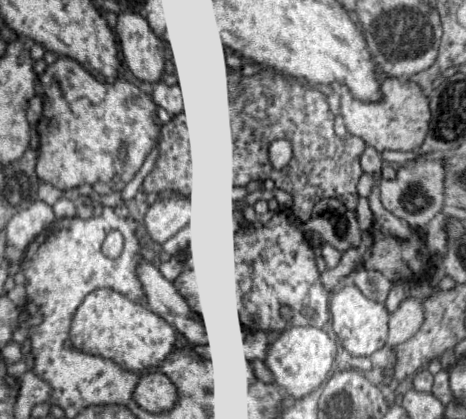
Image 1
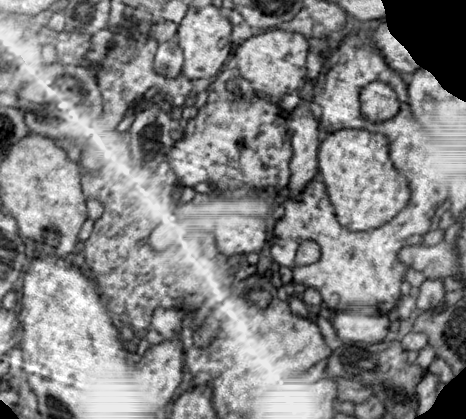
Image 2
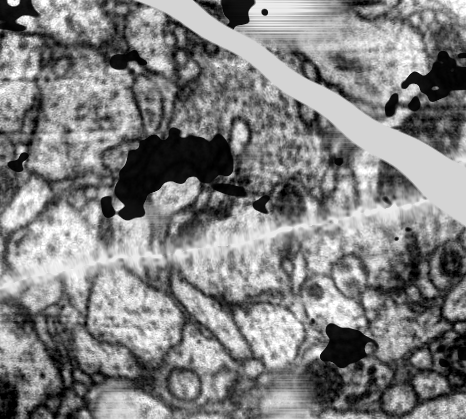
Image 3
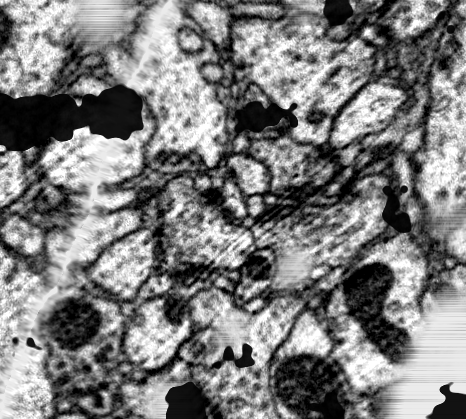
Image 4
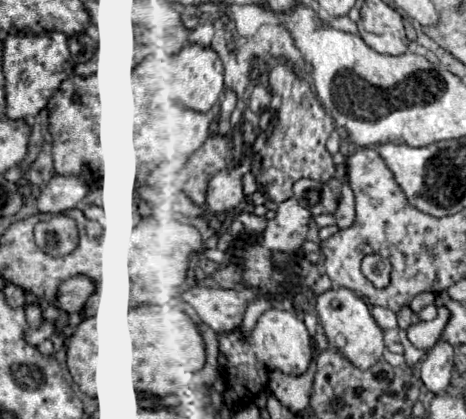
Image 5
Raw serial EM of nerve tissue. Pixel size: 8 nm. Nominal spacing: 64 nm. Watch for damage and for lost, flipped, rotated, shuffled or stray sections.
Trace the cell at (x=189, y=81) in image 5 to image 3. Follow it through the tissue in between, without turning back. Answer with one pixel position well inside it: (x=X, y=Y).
(x=148, y=32)

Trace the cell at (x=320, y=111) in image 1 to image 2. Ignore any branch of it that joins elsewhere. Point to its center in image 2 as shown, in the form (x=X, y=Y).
(x=135, y=279)

